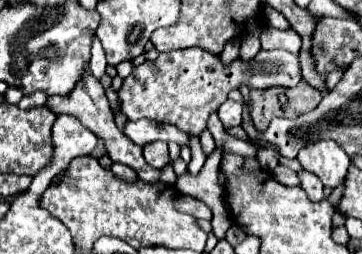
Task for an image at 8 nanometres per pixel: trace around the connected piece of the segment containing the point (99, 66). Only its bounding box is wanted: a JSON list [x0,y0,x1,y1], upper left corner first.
[91,38,107,78]

